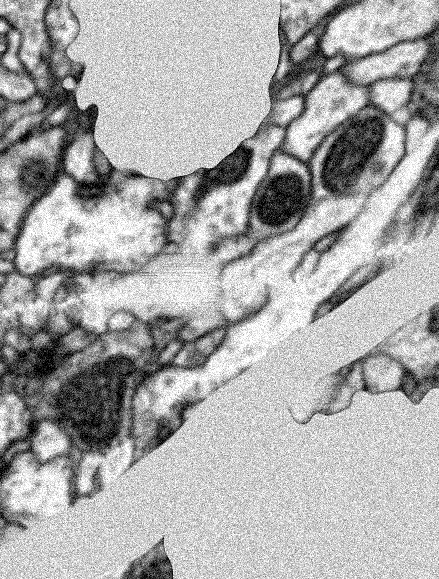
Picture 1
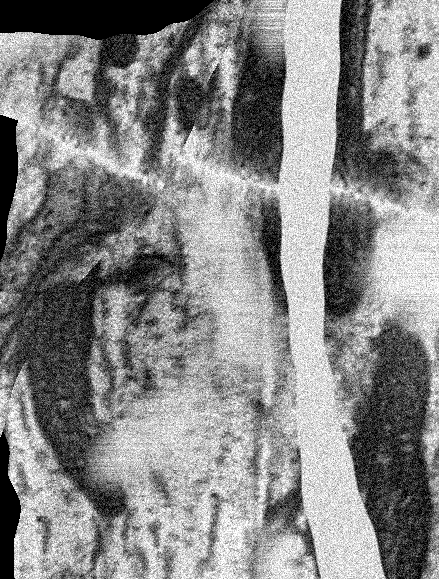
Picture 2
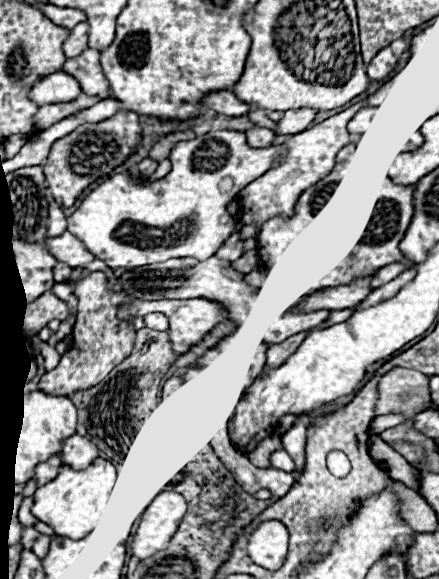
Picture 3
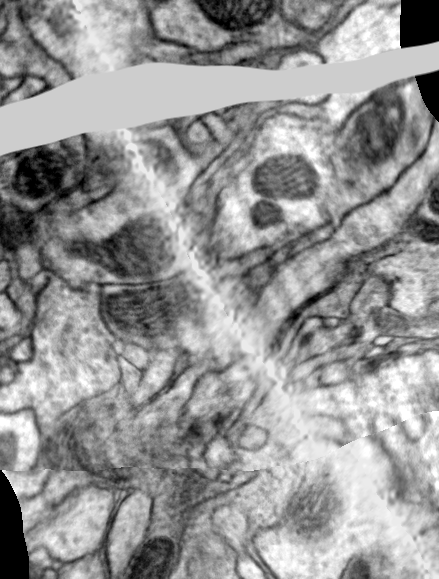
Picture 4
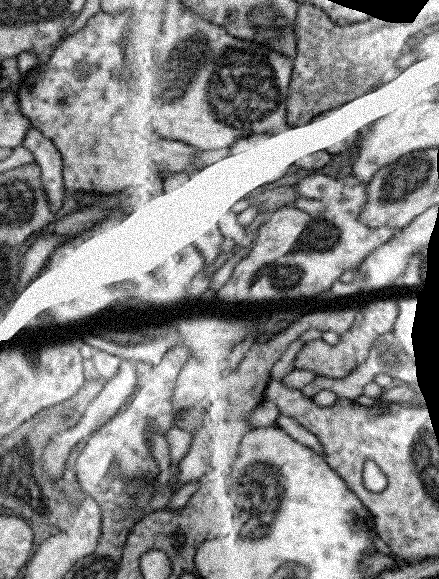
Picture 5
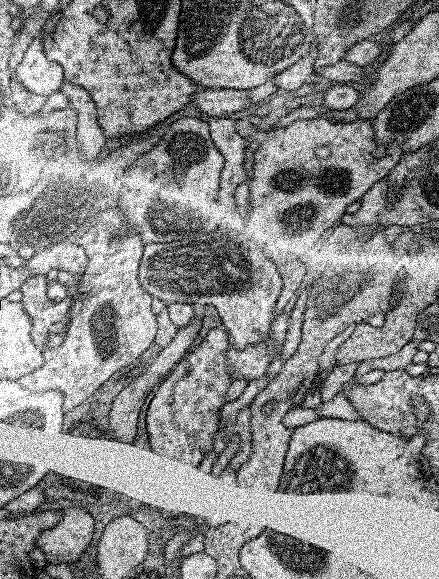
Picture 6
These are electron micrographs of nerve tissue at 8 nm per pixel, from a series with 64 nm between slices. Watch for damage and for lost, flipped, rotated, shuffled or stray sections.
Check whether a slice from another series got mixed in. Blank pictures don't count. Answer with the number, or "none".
2

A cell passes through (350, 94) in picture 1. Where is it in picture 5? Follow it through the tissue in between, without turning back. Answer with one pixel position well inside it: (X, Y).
(421, 122)

